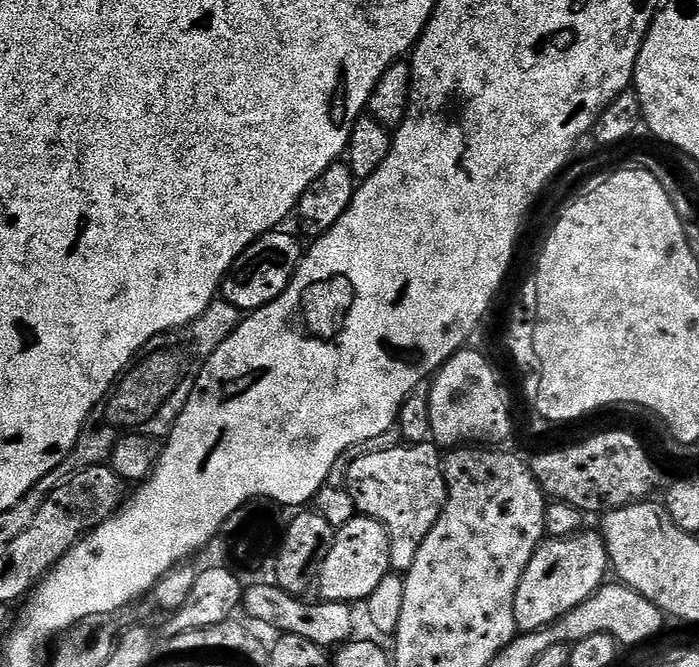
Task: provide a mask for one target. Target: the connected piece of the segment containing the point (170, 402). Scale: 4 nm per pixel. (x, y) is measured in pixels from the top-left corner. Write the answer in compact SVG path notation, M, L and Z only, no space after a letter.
M222 298L212 301L212 305L194 322L174 332L165 332L162 337L164 349L161 352L148 350L143 353L125 371L119 380L124 383L124 396L116 396L112 400L112 420L128 420L127 431L142 436L167 437L180 417L180 412L186 406L206 362L234 334L240 325L242 313L232 304L227 304Z

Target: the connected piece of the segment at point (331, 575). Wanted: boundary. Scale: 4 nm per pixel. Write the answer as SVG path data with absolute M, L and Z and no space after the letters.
M356 515L346 526L336 529L336 537L330 546L330 554L320 567L318 594L320 600L342 602L355 605L356 600L367 601L370 594L374 594L378 582L390 574L390 538L388 531L369 516Z

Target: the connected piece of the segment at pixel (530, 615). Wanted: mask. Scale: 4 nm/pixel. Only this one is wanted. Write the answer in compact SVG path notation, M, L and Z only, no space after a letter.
M577 531L571 536L545 539L530 558L530 566L526 566L526 574L522 574L522 582L518 582L514 598L514 618L520 632L533 632L550 626L555 620L574 610L574 606L582 606L582 602L586 602L586 598L593 596L606 582L607 576L604 575L609 575L610 561L604 537L599 531L584 531Z

